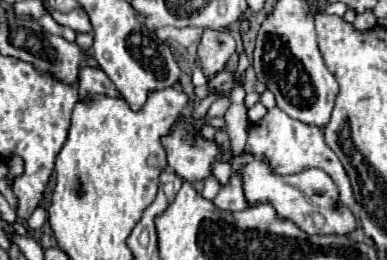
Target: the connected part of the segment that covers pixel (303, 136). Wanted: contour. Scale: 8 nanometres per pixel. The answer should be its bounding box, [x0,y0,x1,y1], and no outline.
[245,107,353,207]

